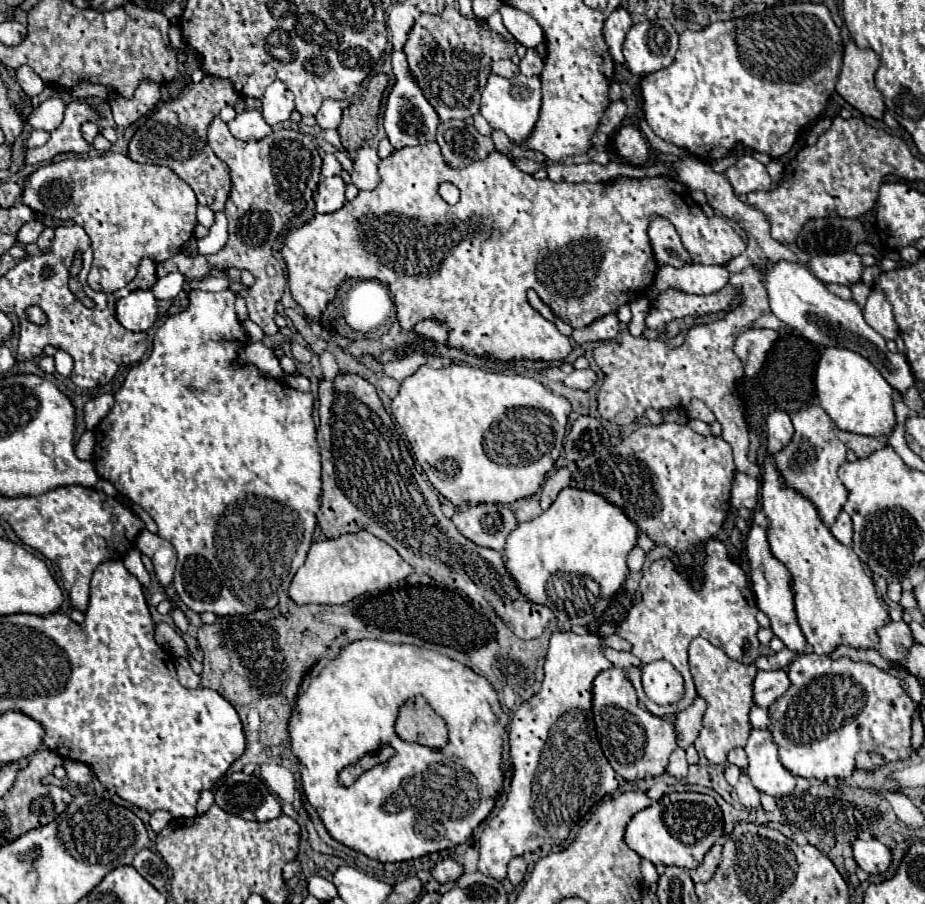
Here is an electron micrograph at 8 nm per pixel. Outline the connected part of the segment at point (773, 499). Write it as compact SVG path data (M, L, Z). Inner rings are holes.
M770 455L766 459L762 479L764 479L762 481L762 509L766 511L766 515L770 519L768 543L770 543L774 557L780 559L794 575L794 601L796 601L798 623L800 623L800 629L802 629L806 641L814 647L814 653L820 655L820 649L824 649L822 653L830 655L838 645L850 645L856 649L858 647L860 649L878 647L876 629L882 623L888 623L890 617L888 617L886 605L878 599L870 571L862 565L862 561L850 547L844 547L842 543L838 543L834 539L830 529L820 521L814 505L806 497L798 495L794 489L784 487L780 483L780 475L778 475L776 467L772 465Z

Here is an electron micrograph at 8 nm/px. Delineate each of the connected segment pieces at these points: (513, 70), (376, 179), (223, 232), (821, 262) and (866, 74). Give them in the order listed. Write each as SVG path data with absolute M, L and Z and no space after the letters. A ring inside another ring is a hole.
M502 59L502 61L492 63L492 73L510 79L510 77L514 77L514 75L518 73L518 67L516 67L516 63L510 61L510 59Z
M364 145L356 151L354 157L354 171L352 171L352 183L358 189L374 189L380 183L380 175L378 175L378 165L380 157L376 153L376 149L372 149L370 145Z
M224 211L214 213L214 225L208 229L208 235L198 239L198 253L212 255L220 251L228 241L228 219Z
M838 253L838 255L818 255L812 257L808 263L810 271L822 279L822 283L840 283L852 287L854 283L862 281L864 265L858 253Z
M854 41L846 43L836 93L854 109L872 119L884 117L884 99L874 85L874 75L880 59L870 49L858 49Z

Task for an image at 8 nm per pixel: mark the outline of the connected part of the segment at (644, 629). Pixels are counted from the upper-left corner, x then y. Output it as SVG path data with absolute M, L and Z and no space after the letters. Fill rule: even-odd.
M710 539L704 549L706 549L706 559L700 571L696 573L696 579L686 571L680 571L672 559L664 557L654 561L640 581L642 601L630 609L626 617L628 623L624 625L624 629L622 625L618 627L618 633L632 643L632 653L640 661L666 659L674 663L680 675L684 677L684 697L668 707L650 703L642 687L634 687L638 691L638 699L654 715L678 713L694 701L696 689L688 669L688 645L694 637L702 635L714 647L730 655L730 659L740 663L754 663L756 657L760 655L760 643L756 639L756 631L760 627L756 623L758 607L754 593L748 587L746 573L728 559L726 547L718 539Z

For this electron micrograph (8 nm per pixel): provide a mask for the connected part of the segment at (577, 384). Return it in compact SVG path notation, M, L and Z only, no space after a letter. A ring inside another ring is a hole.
M584 369L584 371L572 371L570 375L566 375L564 385L572 387L572 389L580 389L580 391L588 391L594 383L596 383L596 373L592 369Z

